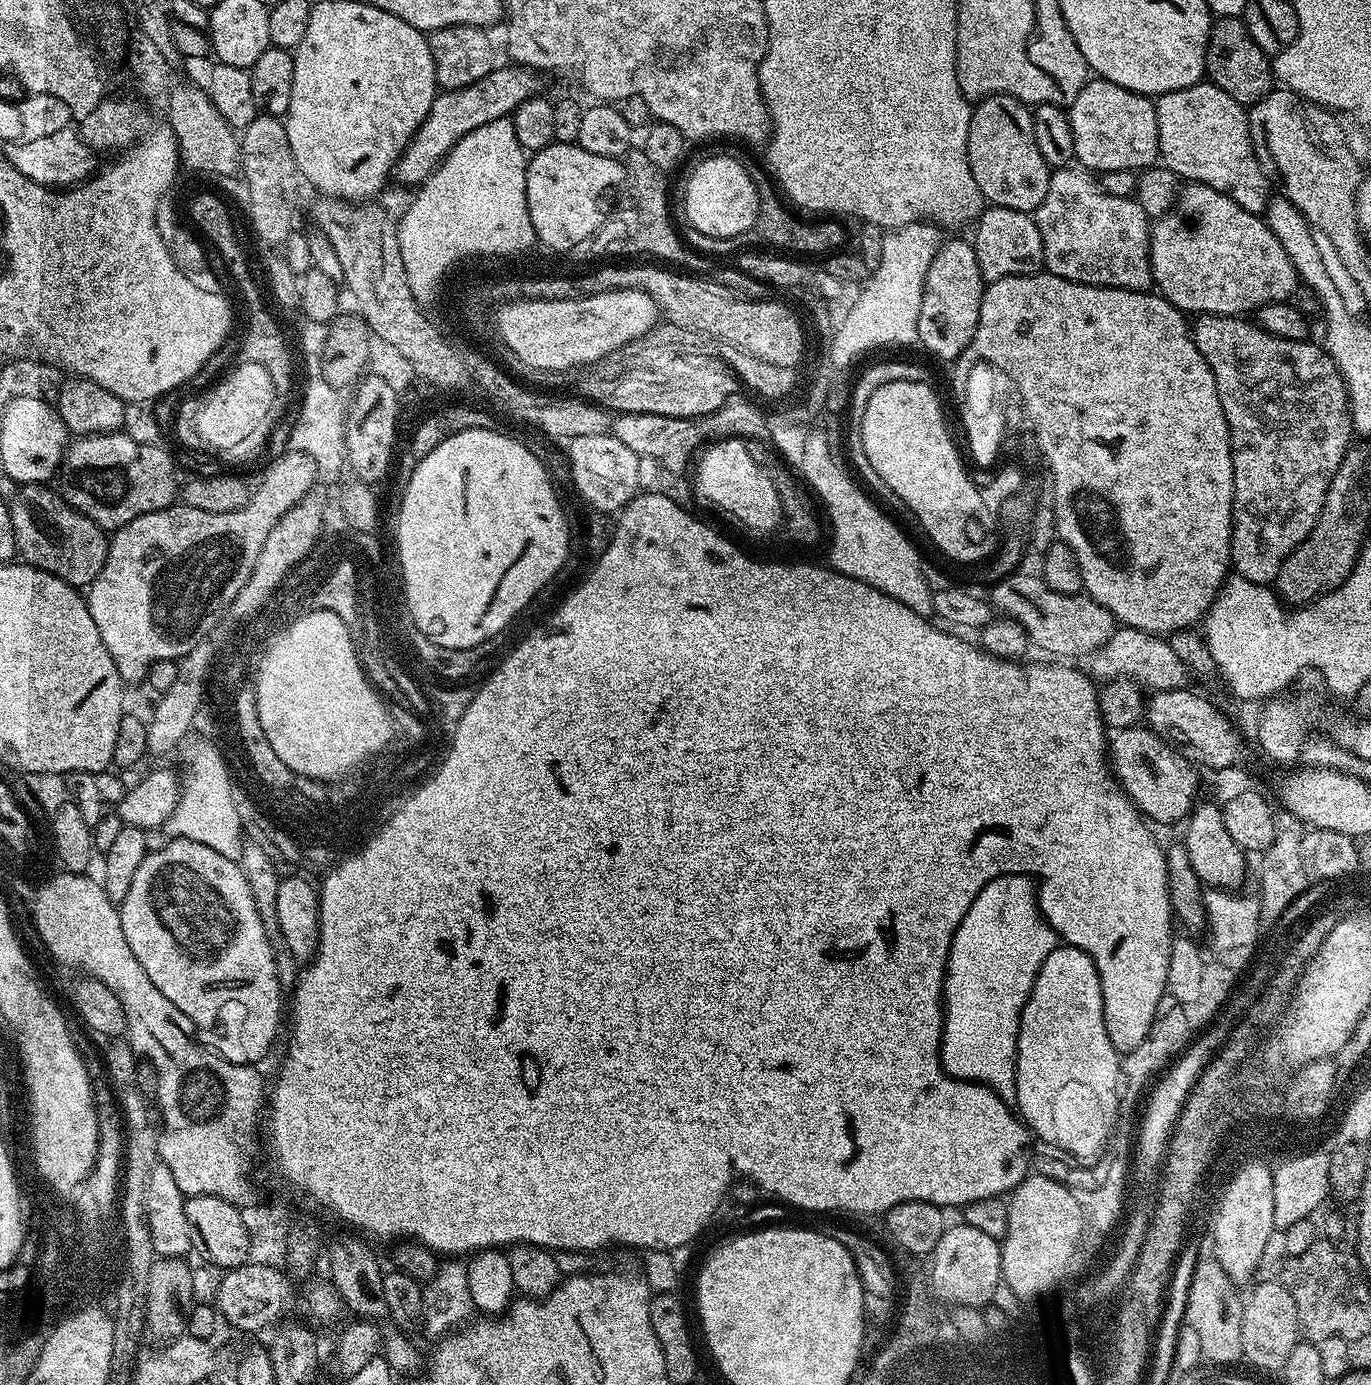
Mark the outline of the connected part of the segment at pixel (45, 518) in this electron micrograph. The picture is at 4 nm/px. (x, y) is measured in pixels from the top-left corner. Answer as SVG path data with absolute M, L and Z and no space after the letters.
M26 484L19 489L16 497L10 500L10 519L14 521L14 538L19 559L25 564L33 564L35 568L46 570L58 578L62 578L73 588L80 590L91 586L98 578L102 566L108 557L109 537L105 529L96 525L86 514L72 508L60 495L59 491L38 484Z

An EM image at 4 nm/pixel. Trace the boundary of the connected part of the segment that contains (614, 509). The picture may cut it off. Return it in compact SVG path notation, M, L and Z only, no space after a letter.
M613 434L574 437L567 445L566 451L568 464L572 468L571 487L577 488L581 498L586 503L593 504L597 513L619 513L641 491L638 476L641 456Z

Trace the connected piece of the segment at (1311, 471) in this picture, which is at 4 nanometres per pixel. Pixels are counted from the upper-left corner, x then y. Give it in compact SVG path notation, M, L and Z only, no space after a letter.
M1207 314L1201 315L1197 324L1194 324L1192 328L1192 337L1194 342L1198 346L1198 350L1202 354L1202 358L1206 358L1206 362L1210 366L1210 370L1214 374L1214 382L1218 386L1218 398L1222 402L1222 410L1226 414L1226 422L1228 423L1228 429L1232 435L1232 461L1234 462L1234 498L1232 499L1232 562L1231 567L1234 569L1235 575L1246 578L1250 582L1255 584L1267 584L1271 585L1277 574L1280 573L1280 568L1286 562L1286 558L1292 551L1294 551L1303 540L1306 540L1310 533L1314 530L1314 526L1318 522L1320 517L1320 511L1322 506L1326 502L1326 490L1330 490L1330 482L1334 478L1334 474L1338 474L1338 470L1342 466L1342 458L1348 453L1348 449L1352 447L1354 443L1354 429L1352 427L1352 415L1348 409L1348 387L1344 384L1342 374L1338 370L1336 363L1332 361L1332 356L1323 347L1320 348L1313 342L1308 340L1287 340L1286 338L1278 338L1274 334L1270 334L1266 330L1262 330L1259 324L1253 322L1248 318L1241 318L1238 316L1209 316Z

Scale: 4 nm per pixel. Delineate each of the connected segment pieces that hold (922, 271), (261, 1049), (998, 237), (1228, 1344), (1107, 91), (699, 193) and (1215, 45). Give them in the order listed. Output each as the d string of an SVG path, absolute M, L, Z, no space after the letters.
M931 222L907 224L884 233L882 242L882 262L877 268L871 269L870 275L863 285L860 297L852 304L852 309L844 316L844 321L835 325L832 334L832 367L848 368L863 352L871 348L888 348L891 344L916 344L920 339L918 320L922 310L924 283L926 282L931 263L940 250L942 243L941 229Z
M169 839L168 844L161 851L148 853L142 858L142 866L138 866L138 871L134 873L134 882L130 882L130 891L126 893L126 898L119 901L122 931L129 942L134 955L141 962L146 970L147 977L182 1014L186 1014L189 1024L200 1028L212 1028L216 1024L216 1036L220 1040L211 1041L212 1051L217 1052L225 1060L235 1064L259 1065L260 1059L272 1048L272 1043L276 1040L276 1031L280 1028L280 989L279 980L276 977L274 954L271 953L270 942L267 941L266 932L263 930L262 919L259 918L258 907L255 906L254 894L251 893L250 882L247 874L237 861L230 858L222 858L222 854L210 850L210 846L202 846L202 842L190 842L189 840Z
M988 206L980 213L980 219L975 221L975 228L974 247L985 282L1001 280L1007 276L1030 276L1044 268L1042 234L1029 213Z
M1214 1258L1199 1261L1189 1288L1188 1305L1185 1308L1184 1320L1194 1326L1198 1333L1200 1355L1205 1361L1213 1360L1216 1364L1232 1364L1243 1357L1242 1350L1242 1314L1244 1300L1236 1293L1237 1285L1222 1270Z
M1089 79L1067 109L1074 134L1076 160L1093 173L1110 170L1143 170L1153 167L1160 155L1158 118L1149 97L1126 90L1109 80Z
M708 156L692 173L688 180L682 184L685 188L684 204L689 225L694 226L702 235L708 235L714 239L731 241L732 236L740 236L743 232L752 232L756 227L758 218L758 190L752 181L752 173L744 167L739 159L732 156Z
M1222 16L1213 19L1206 46L1204 70L1211 83L1226 90L1230 98L1245 106L1258 103L1274 88L1274 68L1270 63L1269 53L1262 51L1258 42L1250 38L1250 30L1240 16Z

